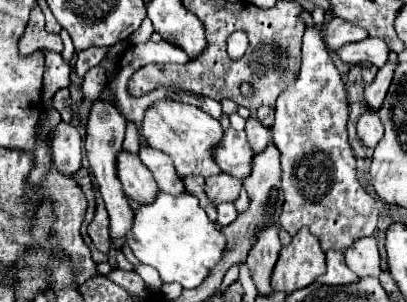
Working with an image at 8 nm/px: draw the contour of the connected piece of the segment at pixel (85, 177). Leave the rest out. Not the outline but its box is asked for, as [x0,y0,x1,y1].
[72,168,94,250]

